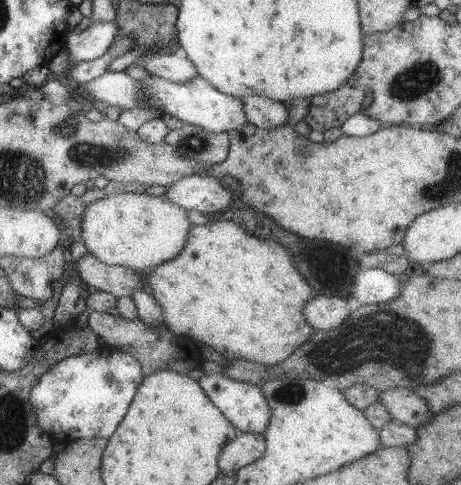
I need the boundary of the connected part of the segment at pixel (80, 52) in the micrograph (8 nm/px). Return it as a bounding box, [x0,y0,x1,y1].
[66,22,116,64]

